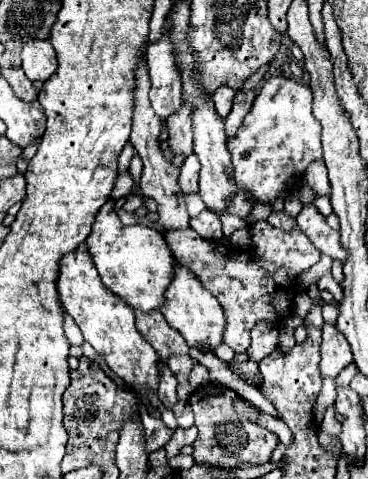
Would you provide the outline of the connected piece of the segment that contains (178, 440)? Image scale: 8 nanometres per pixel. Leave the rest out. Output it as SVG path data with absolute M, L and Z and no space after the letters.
M191 426L189 430L177 428L177 430L173 432L173 436L171 436L171 440L169 440L167 446L165 446L165 450L167 450L167 458L177 456L179 450L181 450L183 446L187 446L187 444L193 444L195 438L197 438L197 428L195 428L195 426Z

